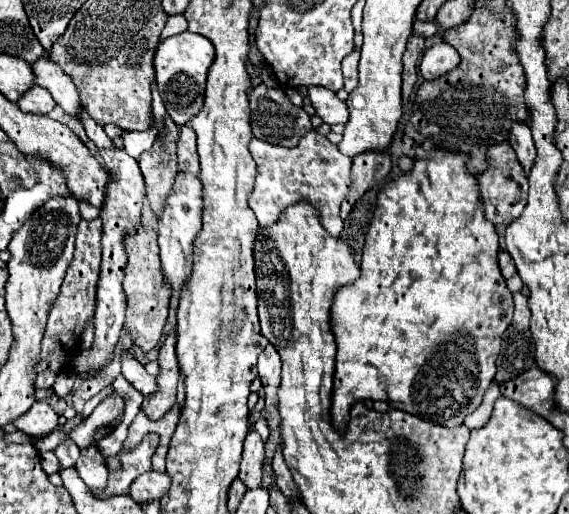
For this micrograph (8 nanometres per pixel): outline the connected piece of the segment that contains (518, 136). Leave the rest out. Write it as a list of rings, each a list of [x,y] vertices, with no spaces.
[[[515,123],[513,129],[511,129],[509,143],[511,143],[513,151],[517,153],[517,159],[519,159],[521,167],[525,167],[525,175],[529,175],[529,171],[533,167],[533,159],[537,155],[535,143],[533,143],[533,137],[531,137],[531,131],[529,131],[529,125],[527,123]]]

